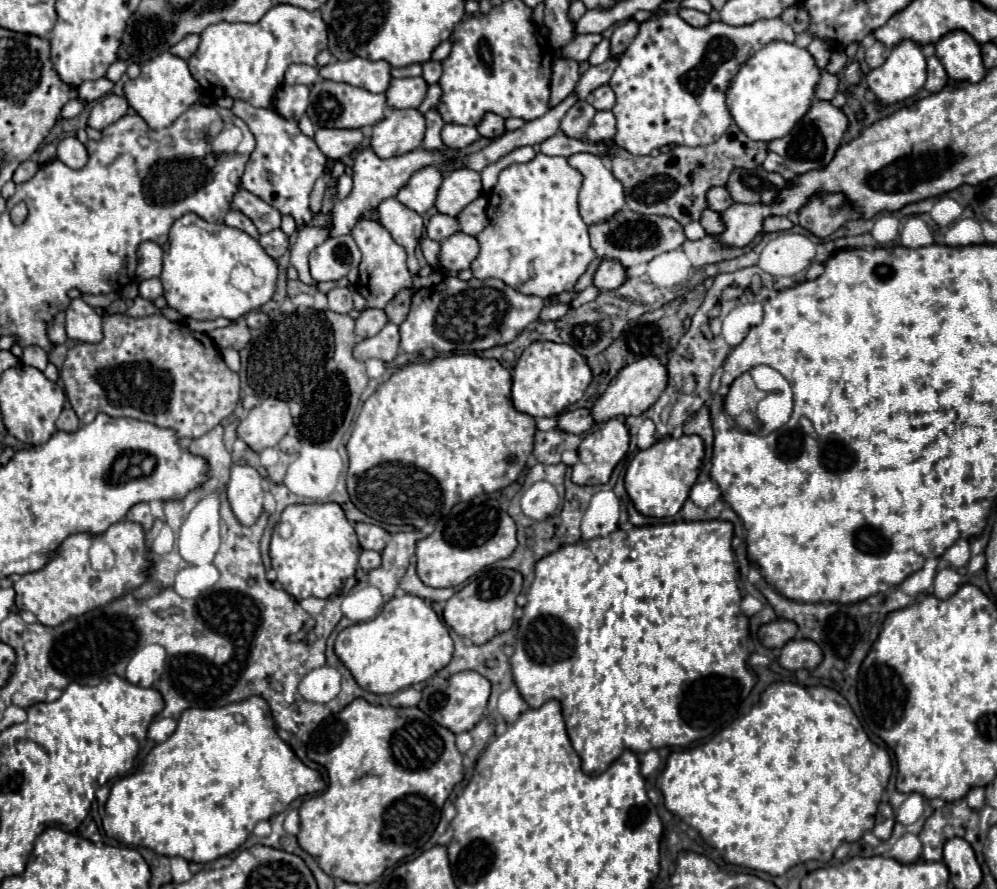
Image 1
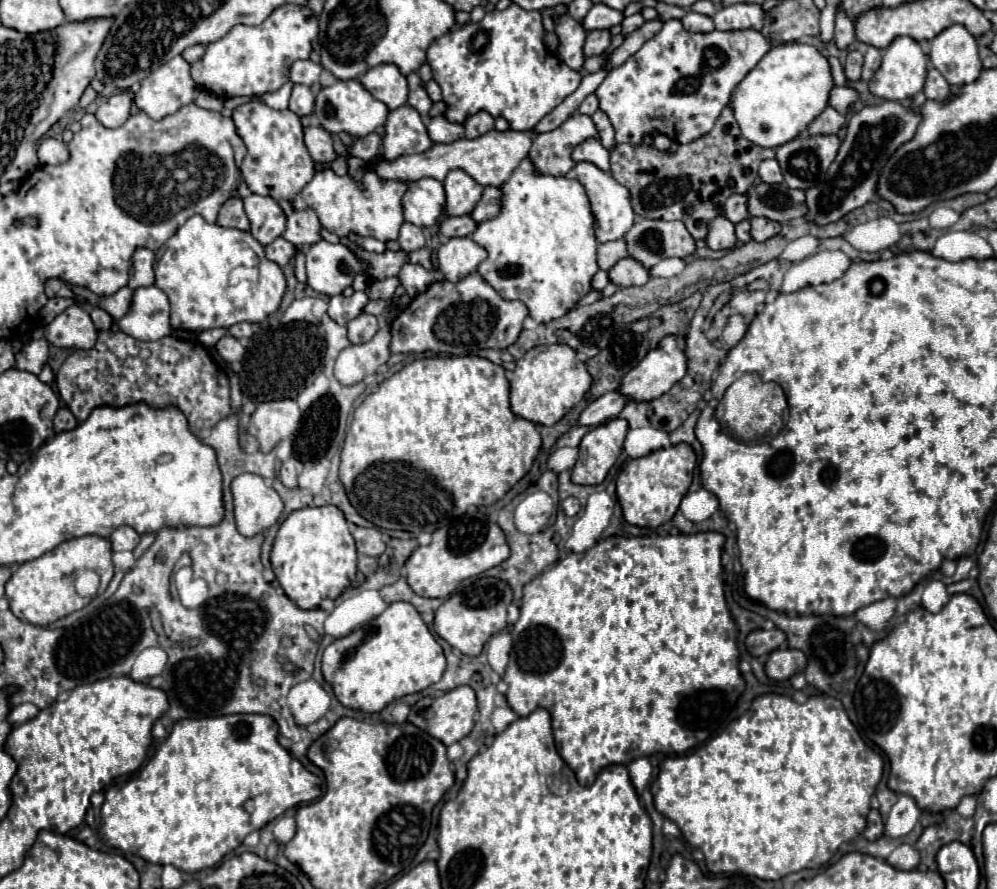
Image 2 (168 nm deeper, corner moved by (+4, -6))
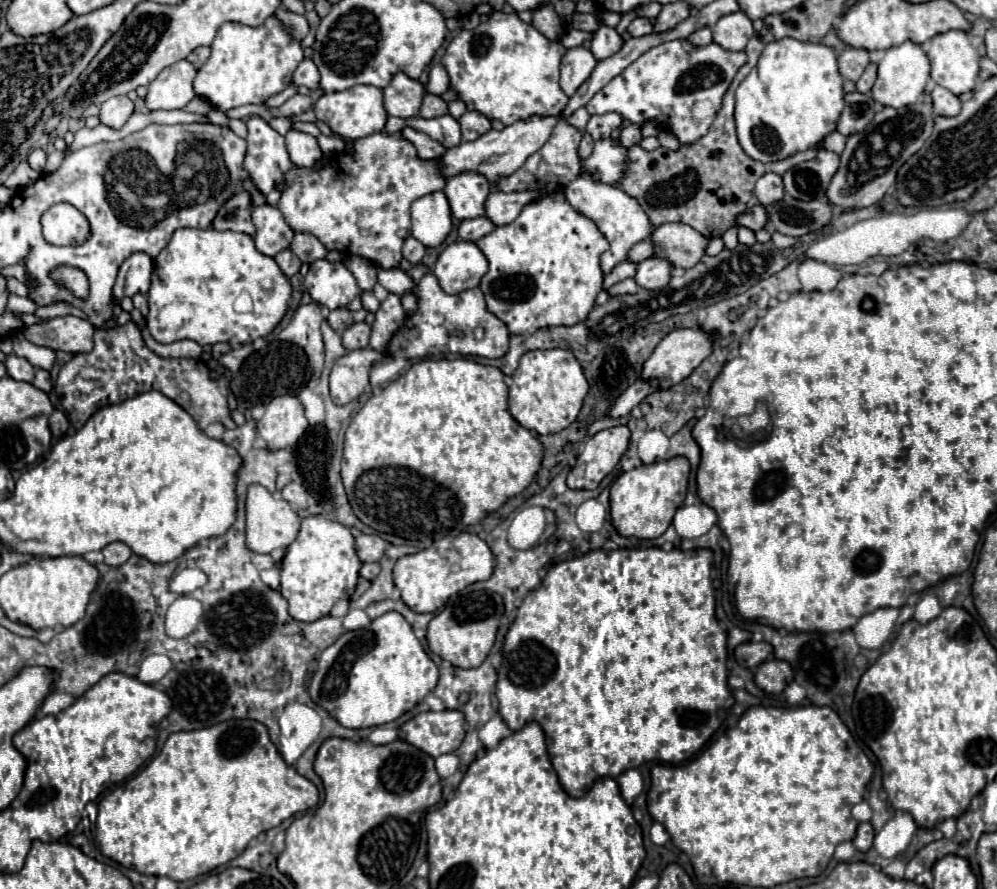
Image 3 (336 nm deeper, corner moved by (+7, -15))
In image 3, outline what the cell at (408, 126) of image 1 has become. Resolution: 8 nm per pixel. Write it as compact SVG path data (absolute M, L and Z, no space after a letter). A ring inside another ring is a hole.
M411 127L403 129L403 137L415 145L421 159L439 159L447 151L445 147L441 147L441 143L437 143L429 135L425 135L421 131L415 131Z

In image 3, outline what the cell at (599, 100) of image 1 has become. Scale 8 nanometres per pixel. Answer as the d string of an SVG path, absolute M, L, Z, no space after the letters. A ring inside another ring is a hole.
M579 107L573 115L569 115L569 117L567 117L567 123L569 123L569 125L573 125L573 127L577 127L579 131L583 131L583 129L585 129L587 121L589 121L589 113L587 113L587 109L585 109L585 107Z

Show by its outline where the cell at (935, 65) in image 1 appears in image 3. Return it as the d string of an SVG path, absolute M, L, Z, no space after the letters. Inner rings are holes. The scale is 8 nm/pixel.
M935 87L931 91L931 99L933 99L933 109L935 115L943 115L943 117L953 117L961 111L961 99L957 95L953 95L949 89L945 87Z

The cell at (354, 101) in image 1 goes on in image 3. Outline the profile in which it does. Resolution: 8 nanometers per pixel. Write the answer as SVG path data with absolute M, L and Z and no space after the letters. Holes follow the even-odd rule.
M355 85L341 93L325 93L315 105L317 119L325 121L335 135L341 135L343 139L361 139L367 135L373 135L381 131L387 123L387 111L383 107L383 91L373 85Z

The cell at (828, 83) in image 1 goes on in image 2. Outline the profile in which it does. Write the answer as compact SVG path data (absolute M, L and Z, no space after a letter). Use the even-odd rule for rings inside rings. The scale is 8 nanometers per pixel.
M834 86L834 88L830 90L830 100L828 100L828 104L830 104L832 108L836 108L838 112L846 114L846 112L848 112L848 106L854 104L856 100L858 100L858 94L856 94L852 88L848 88L848 86L844 86L844 88Z

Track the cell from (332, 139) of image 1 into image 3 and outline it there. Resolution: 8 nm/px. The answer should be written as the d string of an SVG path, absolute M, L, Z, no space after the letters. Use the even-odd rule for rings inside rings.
M289 131L285 135L285 145L287 145L287 151L289 151L293 165L313 167L321 159L321 149L317 145L317 139L307 133Z

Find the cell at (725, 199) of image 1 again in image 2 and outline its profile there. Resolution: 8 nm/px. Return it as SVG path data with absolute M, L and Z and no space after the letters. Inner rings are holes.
M732 194L726 204L724 204L724 218L728 218L730 222L740 222L748 218L748 210L746 210L746 196L744 194Z

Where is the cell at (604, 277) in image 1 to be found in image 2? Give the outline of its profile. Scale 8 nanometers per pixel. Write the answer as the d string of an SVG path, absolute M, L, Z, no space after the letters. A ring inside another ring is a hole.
M622 258L608 270L608 278L612 284L624 288L624 286L642 286L650 276L648 270L636 260Z

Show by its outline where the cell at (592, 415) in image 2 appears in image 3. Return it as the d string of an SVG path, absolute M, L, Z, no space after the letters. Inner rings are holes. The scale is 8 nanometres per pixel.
M639 377L633 385L629 385L619 397L617 397L617 401L613 403L613 407L611 407L611 411L609 411L609 417L623 417L623 415L627 415L635 405L639 405L647 395L651 393L651 385L649 385L649 381L647 379L643 379L643 377Z

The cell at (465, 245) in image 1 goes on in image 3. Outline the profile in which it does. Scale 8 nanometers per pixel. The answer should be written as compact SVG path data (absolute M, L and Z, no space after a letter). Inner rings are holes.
M457 241L441 251L433 273L445 293L457 295L467 289L479 287L481 277L487 273L487 269L487 257L475 243Z

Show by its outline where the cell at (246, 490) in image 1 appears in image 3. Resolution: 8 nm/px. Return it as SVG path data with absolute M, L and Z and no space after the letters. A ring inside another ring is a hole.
M263 485L249 487L245 509L247 509L247 547L255 553L269 555L275 549L287 549L299 533L301 519L297 511L285 499L275 499Z

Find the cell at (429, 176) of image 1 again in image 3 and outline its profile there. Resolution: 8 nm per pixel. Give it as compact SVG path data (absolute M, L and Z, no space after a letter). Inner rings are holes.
M443 191L417 199L411 207L411 235L425 247L439 247L453 229L451 209Z

